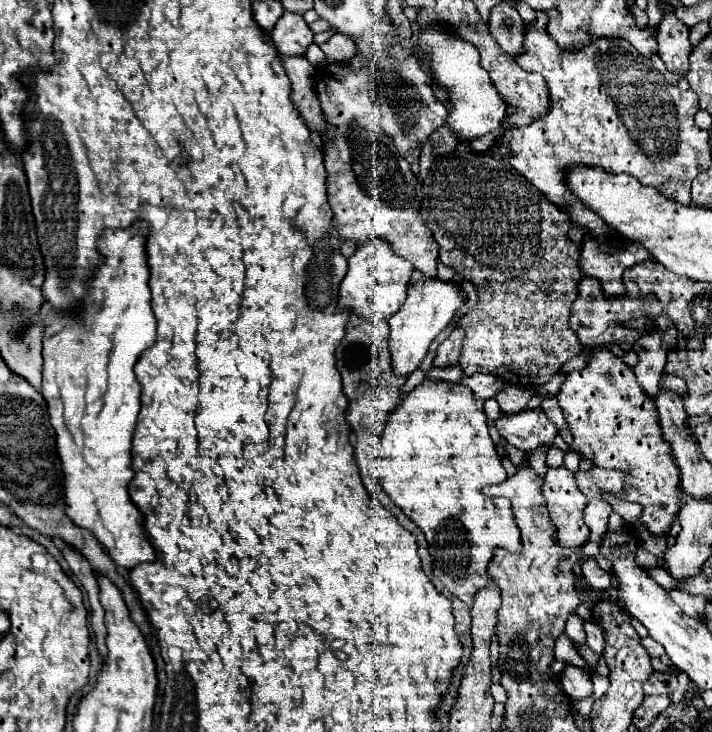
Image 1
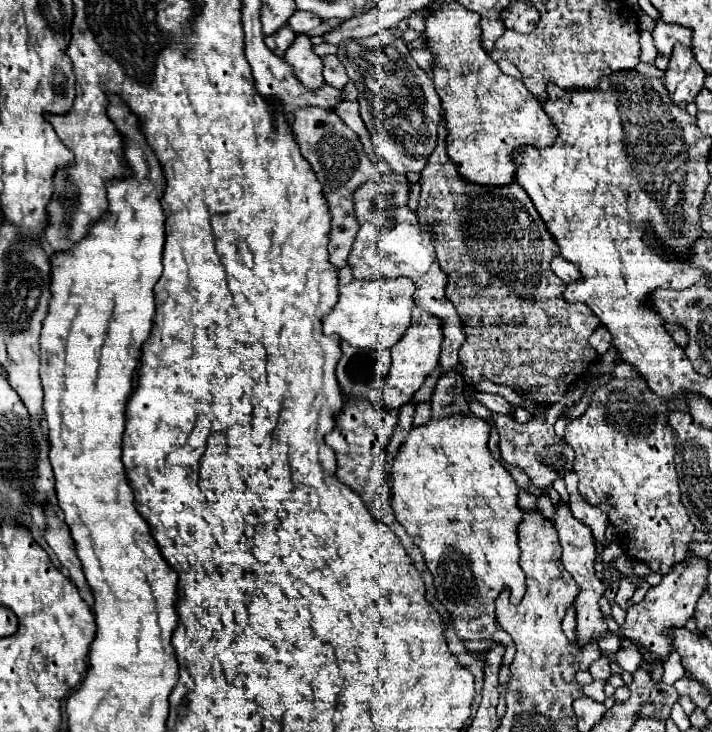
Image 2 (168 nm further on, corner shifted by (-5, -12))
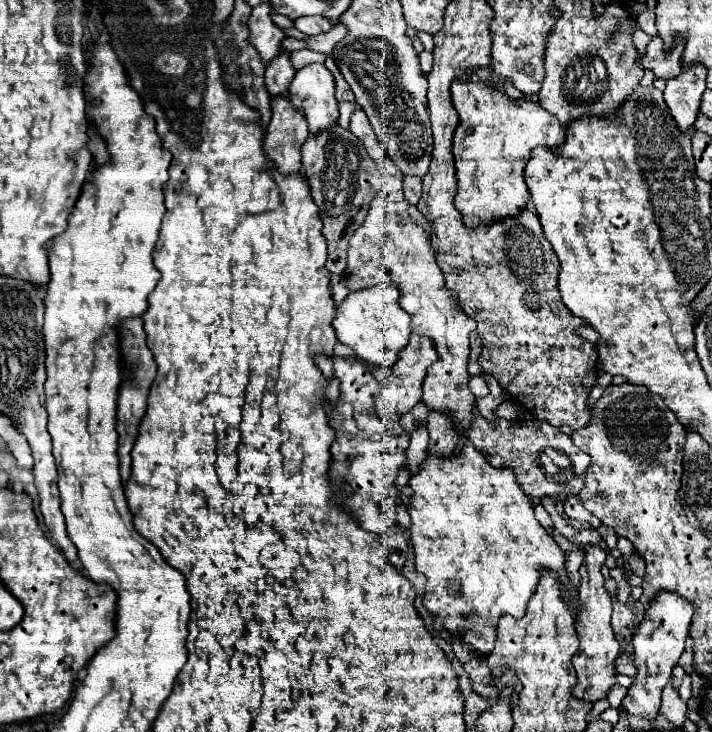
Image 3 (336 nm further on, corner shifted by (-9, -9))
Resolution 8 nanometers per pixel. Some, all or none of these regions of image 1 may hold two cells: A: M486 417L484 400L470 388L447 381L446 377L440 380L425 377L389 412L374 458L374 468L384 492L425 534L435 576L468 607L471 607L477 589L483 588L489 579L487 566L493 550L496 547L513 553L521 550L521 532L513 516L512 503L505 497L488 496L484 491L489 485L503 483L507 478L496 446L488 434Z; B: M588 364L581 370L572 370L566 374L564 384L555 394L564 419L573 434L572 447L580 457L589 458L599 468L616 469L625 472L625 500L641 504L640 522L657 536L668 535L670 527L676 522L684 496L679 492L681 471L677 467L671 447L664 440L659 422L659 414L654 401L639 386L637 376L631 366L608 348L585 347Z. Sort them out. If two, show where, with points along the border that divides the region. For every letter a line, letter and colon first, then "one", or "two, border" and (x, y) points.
A: one
B: one

